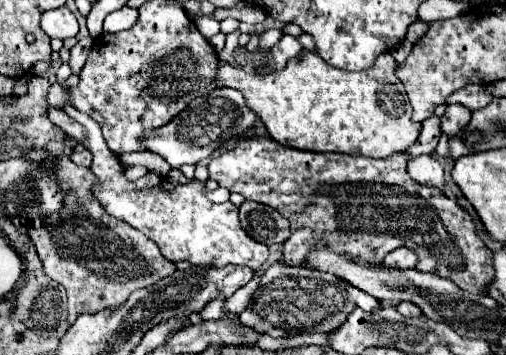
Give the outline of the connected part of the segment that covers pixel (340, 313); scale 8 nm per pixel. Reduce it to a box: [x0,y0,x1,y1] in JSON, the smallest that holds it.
[246,262,380,338]

